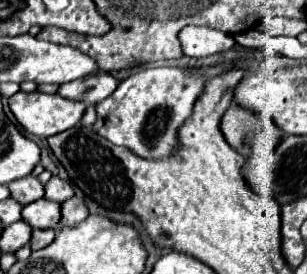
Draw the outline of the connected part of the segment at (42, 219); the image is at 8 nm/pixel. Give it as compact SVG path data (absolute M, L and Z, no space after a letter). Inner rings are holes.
M46 198L26 204L22 210L22 220L28 222L32 228L56 228L60 218L60 204Z

